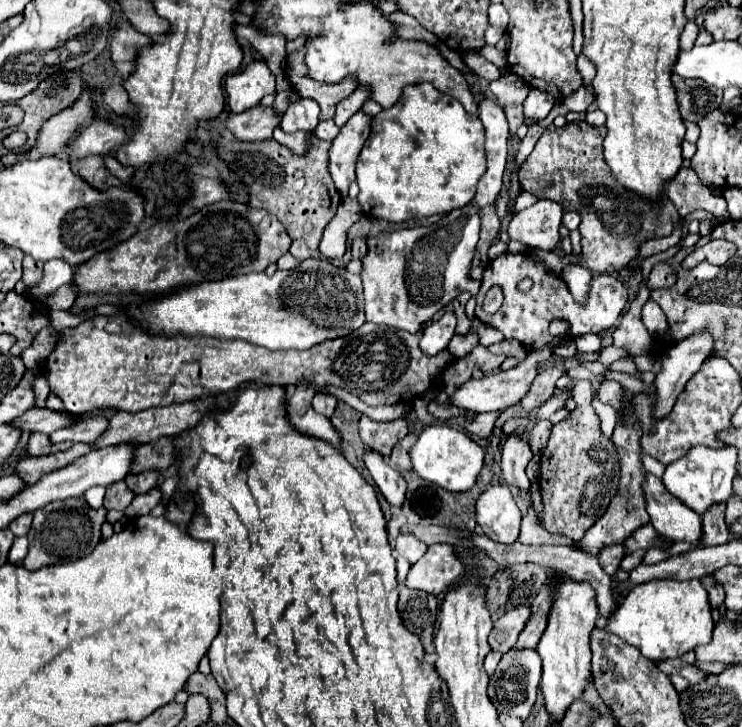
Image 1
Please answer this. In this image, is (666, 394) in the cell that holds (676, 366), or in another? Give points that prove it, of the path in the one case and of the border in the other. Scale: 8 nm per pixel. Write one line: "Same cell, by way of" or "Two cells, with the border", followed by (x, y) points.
Same cell, by way of (666, 378)

